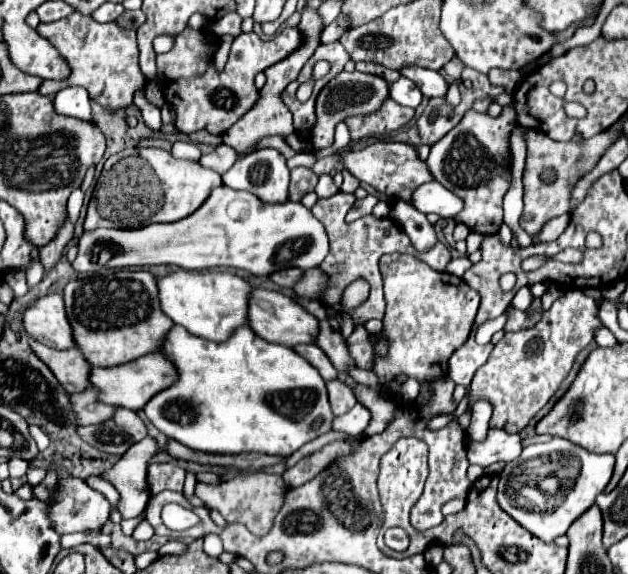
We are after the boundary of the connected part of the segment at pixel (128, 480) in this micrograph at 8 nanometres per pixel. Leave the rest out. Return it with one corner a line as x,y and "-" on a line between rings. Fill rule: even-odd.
145,437
143,441
131,445
115,461
115,465
109,471
105,471
103,479
109,481
121,497
117,503
117,511
123,515
123,519
139,517
145,511
151,497
147,467
151,457
159,451
165,451
165,447
159,447
157,439

